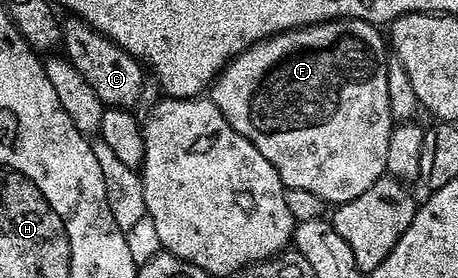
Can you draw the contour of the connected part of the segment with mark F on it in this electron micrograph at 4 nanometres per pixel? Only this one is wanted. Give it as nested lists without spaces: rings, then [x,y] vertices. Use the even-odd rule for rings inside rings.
[[[340,18],[337,20],[324,20],[321,24],[306,24],[304,28],[291,28],[287,32],[279,32],[276,36],[268,36],[265,40],[258,40],[252,48],[246,48],[241,54],[231,57],[230,62],[219,71],[218,76],[215,77],[213,83],[209,88],[209,99],[218,106],[221,114],[229,122],[229,126],[233,126],[233,130],[237,130],[245,138],[249,138],[253,142],[253,146],[257,146],[257,150],[261,150],[261,154],[265,154],[265,158],[273,166],[273,170],[277,170],[277,174],[281,178],[284,189],[296,188],[297,190],[309,190],[309,194],[317,194],[317,198],[321,198],[324,205],[338,206],[349,202],[353,198],[357,198],[357,194],[365,194],[365,190],[369,190],[369,186],[373,186],[373,182],[377,182],[387,170],[387,163],[385,162],[385,154],[389,151],[389,134],[393,127],[391,119],[391,111],[389,110],[389,90],[385,83],[385,74],[387,73],[387,57],[389,55],[388,45],[385,43],[385,36],[383,36],[376,25],[369,23],[368,20],[348,20]]]

